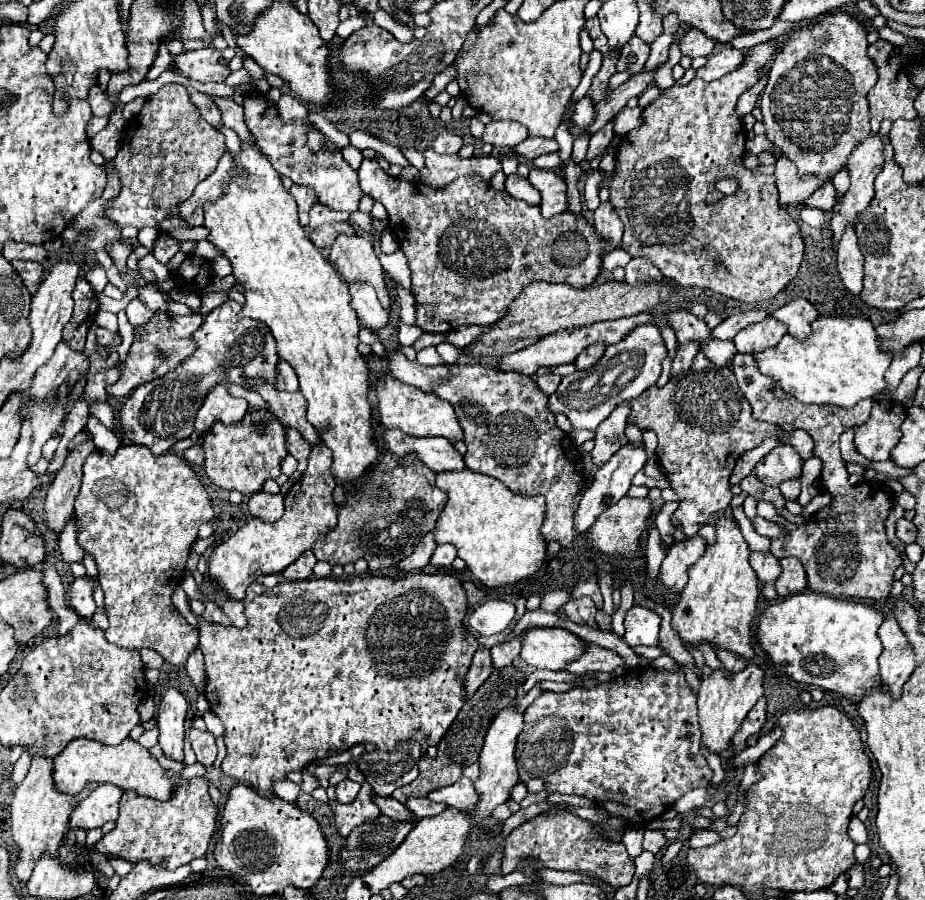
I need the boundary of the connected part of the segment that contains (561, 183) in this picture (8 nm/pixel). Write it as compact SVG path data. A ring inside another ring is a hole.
M532 169L528 175L530 183L540 191L540 211L544 219L550 219L562 211L566 211L566 181L556 171L546 169Z

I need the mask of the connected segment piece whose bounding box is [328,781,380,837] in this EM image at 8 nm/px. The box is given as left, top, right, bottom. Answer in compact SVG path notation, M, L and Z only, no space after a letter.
M366 781L362 785L362 789L360 789L360 795L350 805L338 805L336 801L328 801L330 807L332 807L332 811L334 811L336 831L338 831L340 837L346 837L360 823L364 823L364 821L374 819L376 815L380 815L380 809L370 801L372 799L370 791L372 791L372 787Z

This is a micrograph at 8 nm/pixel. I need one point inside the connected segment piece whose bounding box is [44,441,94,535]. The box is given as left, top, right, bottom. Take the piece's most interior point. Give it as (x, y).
(59, 506)

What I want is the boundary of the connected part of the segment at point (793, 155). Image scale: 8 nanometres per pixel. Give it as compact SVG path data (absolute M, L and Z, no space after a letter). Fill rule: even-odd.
M836 11L822 15L808 27L794 31L774 57L768 85L760 99L764 125L768 129L766 137L776 143L788 159L796 163L800 175L814 173L822 179L836 175L842 167L846 167L848 157L858 141L864 141L866 135L870 135L870 111L866 93L876 85L878 71L876 63L866 55L866 47L870 45L866 35L868 31L864 29L864 25L860 25L852 15ZM824 33L830 33L832 39L826 45L818 45L816 35Z

